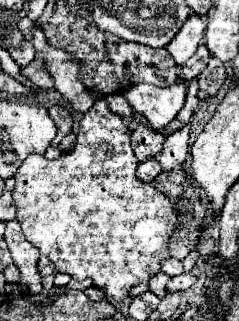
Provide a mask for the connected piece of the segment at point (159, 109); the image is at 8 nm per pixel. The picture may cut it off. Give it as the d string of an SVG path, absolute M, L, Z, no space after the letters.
M176 78L176 82L166 88L138 84L126 90L124 96L134 106L134 110L150 122L154 130L162 130L182 110L186 88L188 88L188 82Z

